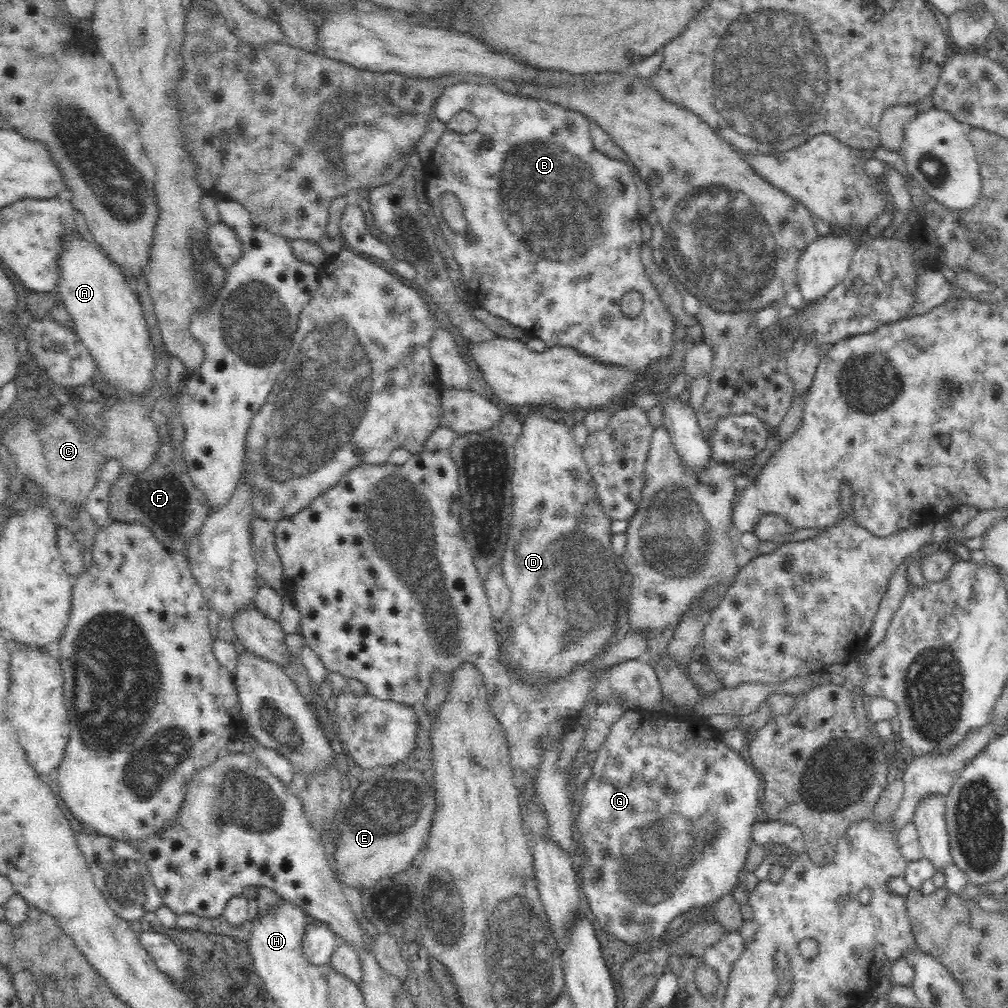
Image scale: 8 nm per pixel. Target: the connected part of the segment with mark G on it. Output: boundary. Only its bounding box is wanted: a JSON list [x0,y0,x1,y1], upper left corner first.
[577,709,762,948]

